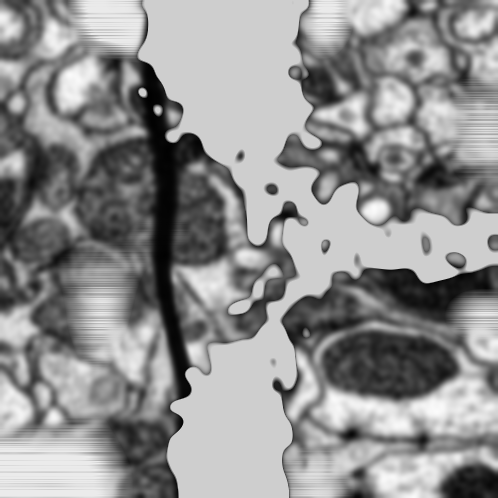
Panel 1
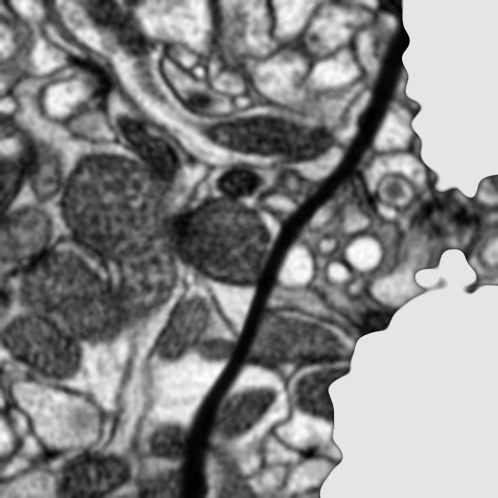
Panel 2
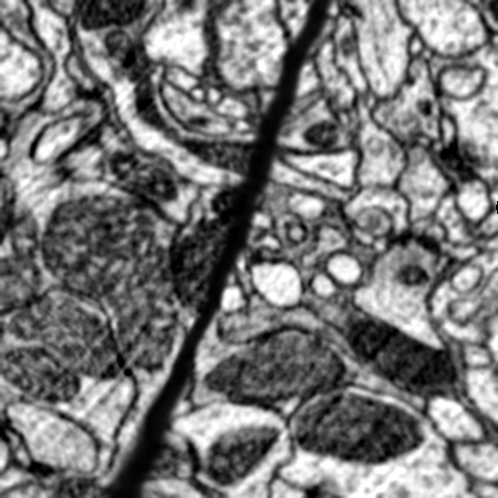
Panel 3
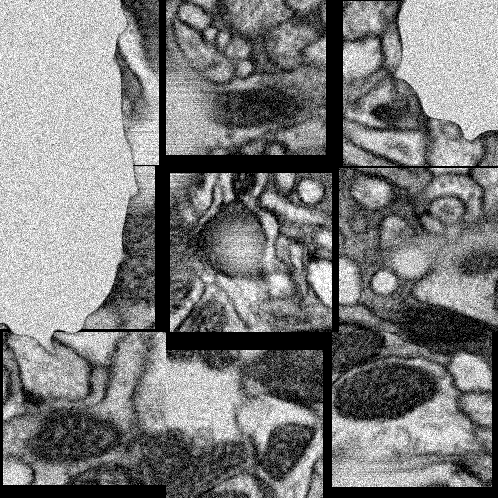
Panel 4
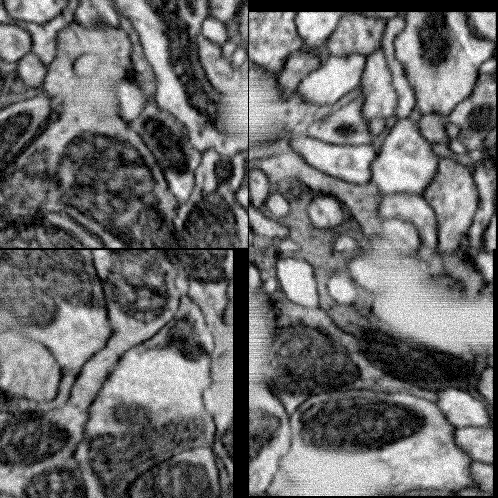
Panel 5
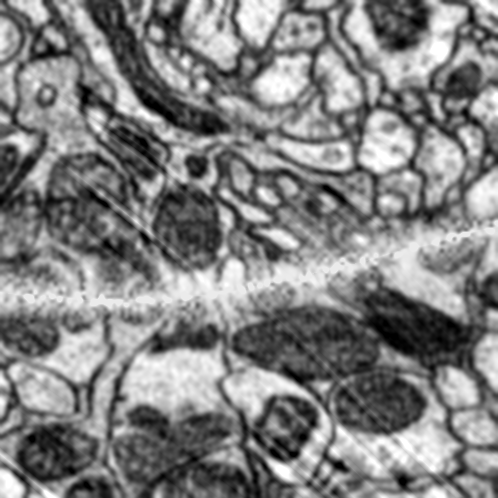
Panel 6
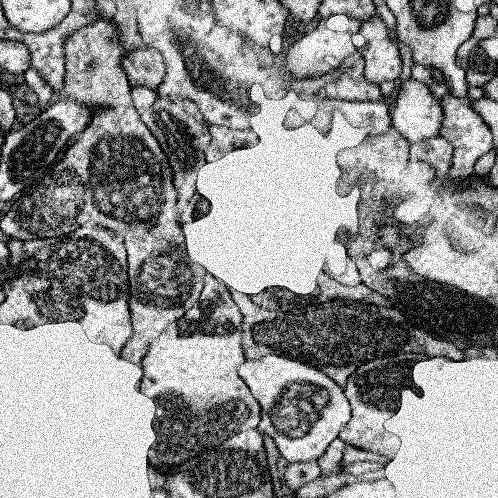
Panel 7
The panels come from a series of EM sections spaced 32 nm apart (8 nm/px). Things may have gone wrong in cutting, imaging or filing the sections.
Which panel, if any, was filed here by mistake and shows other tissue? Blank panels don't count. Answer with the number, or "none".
none

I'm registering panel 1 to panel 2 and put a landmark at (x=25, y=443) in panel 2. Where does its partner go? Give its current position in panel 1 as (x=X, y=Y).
(x=48, y=414)

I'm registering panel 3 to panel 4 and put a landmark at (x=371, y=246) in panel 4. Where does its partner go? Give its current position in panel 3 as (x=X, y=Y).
(x=308, y=253)

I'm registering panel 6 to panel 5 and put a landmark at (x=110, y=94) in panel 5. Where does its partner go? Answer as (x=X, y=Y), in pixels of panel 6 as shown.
(x=74, y=116)

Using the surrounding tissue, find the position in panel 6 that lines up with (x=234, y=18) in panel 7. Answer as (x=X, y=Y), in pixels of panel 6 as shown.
(x=197, y=49)

